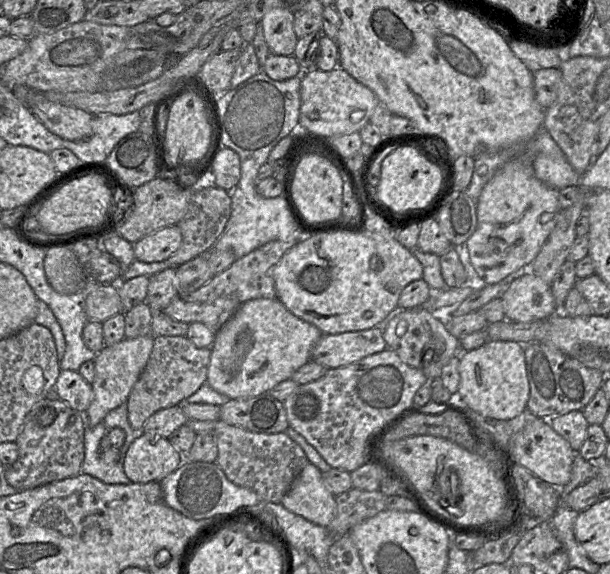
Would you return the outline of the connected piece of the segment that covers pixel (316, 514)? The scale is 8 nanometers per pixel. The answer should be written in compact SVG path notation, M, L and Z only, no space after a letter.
M310 462L294 479L280 504L322 527L328 527L336 515L335 496L324 484L321 471Z

